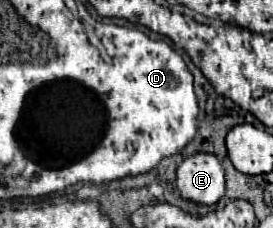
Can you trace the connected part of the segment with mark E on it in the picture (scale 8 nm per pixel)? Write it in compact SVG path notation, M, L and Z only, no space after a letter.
M196 153L180 163L176 187L188 201L214 205L224 197L224 169L216 155Z

